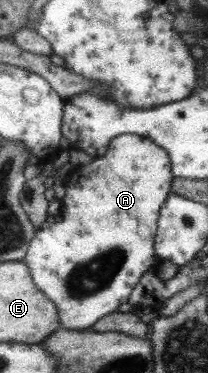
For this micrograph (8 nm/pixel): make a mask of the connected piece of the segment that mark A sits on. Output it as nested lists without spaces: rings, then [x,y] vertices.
[[[138,135],[116,136],[113,140],[110,140],[107,150],[102,155],[96,157],[91,163],[75,167],[67,174],[64,179],[66,193],[60,200],[62,204],[60,214],[63,218],[61,218],[61,221],[52,224],[50,228],[45,227],[36,232],[35,237],[31,239],[25,259],[22,261],[29,266],[29,272],[31,272],[31,278],[33,278],[35,286],[59,308],[57,314],[59,314],[59,320],[63,327],[69,330],[83,330],[93,326],[95,321],[110,315],[119,304],[128,302],[129,296],[139,283],[141,276],[147,271],[155,269],[161,263],[161,260],[155,255],[154,238],[157,233],[160,208],[171,193],[170,188],[173,179],[174,176],[167,151],[157,146],[152,140]]]

